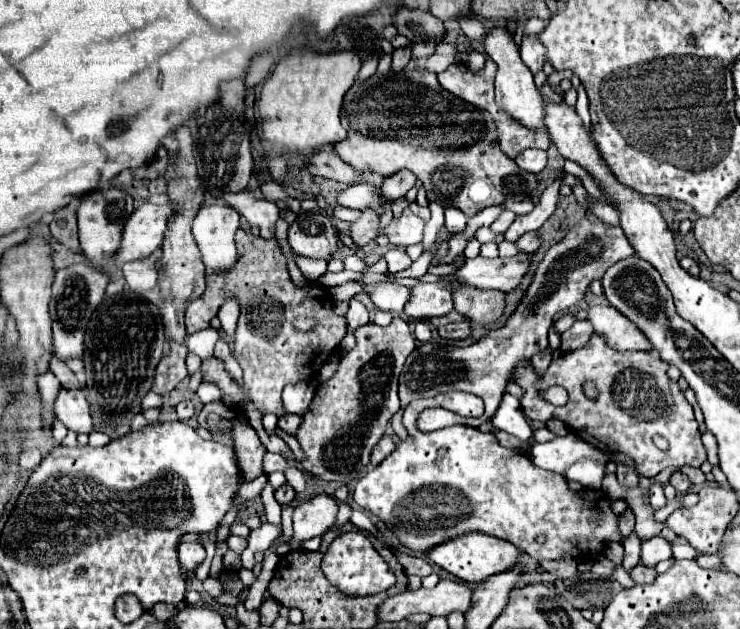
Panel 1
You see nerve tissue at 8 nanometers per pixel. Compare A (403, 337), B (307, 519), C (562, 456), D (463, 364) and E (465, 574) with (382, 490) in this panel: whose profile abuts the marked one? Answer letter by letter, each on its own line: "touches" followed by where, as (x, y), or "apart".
A: touches (364, 472)
B: apart
C: touches (546, 469)
D: touches (443, 408)
E: touches (477, 532)

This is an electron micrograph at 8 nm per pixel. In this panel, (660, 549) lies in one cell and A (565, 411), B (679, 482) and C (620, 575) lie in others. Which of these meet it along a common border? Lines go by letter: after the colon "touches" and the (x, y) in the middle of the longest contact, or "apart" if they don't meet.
A: apart
B: apart
C: apart

